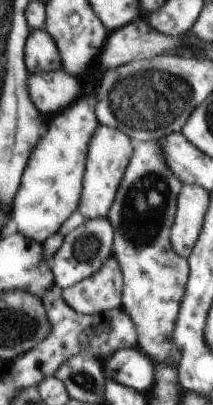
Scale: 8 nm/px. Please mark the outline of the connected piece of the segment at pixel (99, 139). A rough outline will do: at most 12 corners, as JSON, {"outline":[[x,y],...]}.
{"outline":[[97,126],[77,208],[107,218],[132,154],[128,135]]}

